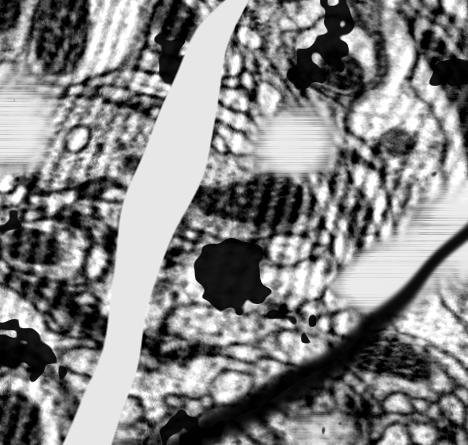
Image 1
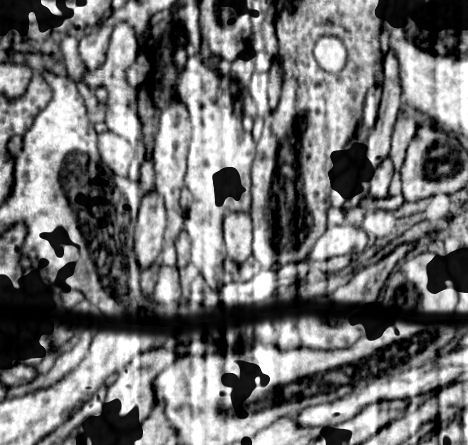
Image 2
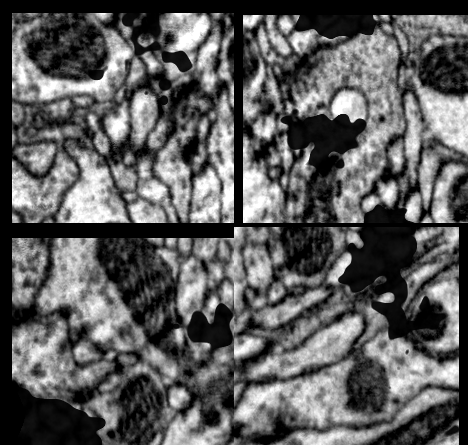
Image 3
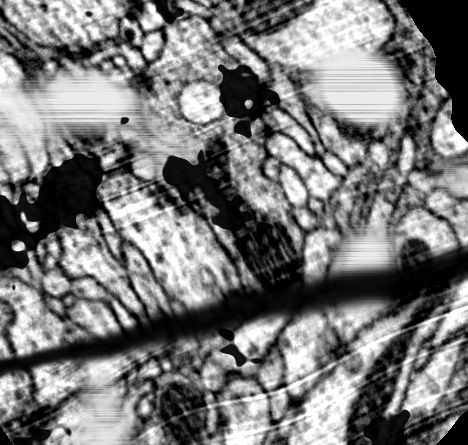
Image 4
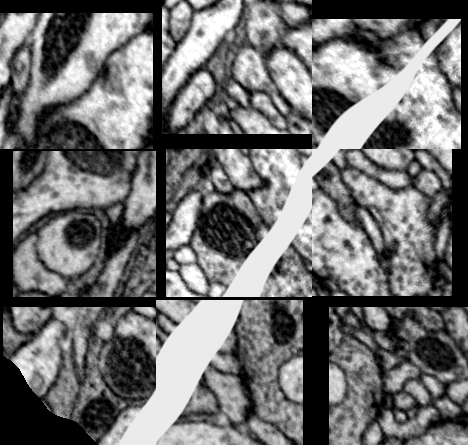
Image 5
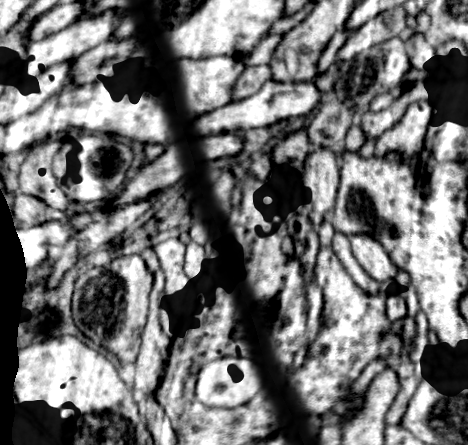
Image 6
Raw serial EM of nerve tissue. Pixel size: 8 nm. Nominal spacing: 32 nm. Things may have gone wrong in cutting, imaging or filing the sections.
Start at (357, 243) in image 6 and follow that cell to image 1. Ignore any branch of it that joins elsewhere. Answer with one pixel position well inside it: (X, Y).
(232, 387)

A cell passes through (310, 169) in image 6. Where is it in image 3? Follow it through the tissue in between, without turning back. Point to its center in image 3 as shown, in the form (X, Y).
(189, 287)

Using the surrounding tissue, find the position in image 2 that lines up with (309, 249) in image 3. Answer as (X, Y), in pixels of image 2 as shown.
(290, 228)

